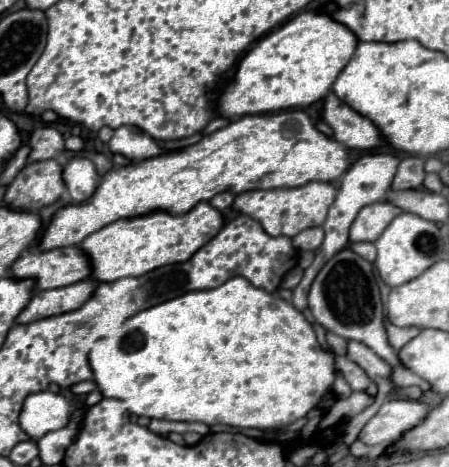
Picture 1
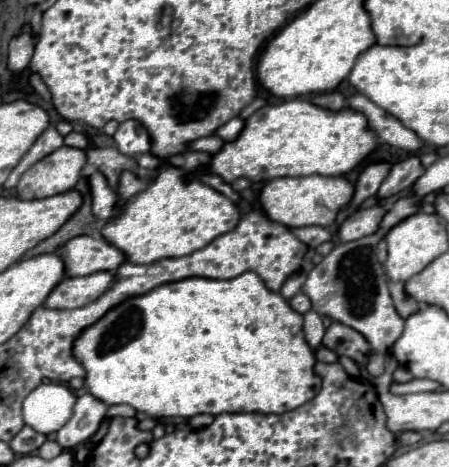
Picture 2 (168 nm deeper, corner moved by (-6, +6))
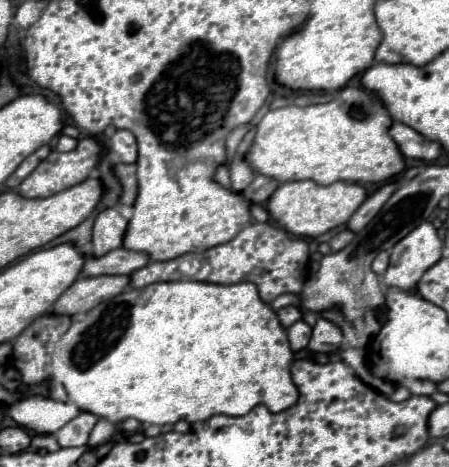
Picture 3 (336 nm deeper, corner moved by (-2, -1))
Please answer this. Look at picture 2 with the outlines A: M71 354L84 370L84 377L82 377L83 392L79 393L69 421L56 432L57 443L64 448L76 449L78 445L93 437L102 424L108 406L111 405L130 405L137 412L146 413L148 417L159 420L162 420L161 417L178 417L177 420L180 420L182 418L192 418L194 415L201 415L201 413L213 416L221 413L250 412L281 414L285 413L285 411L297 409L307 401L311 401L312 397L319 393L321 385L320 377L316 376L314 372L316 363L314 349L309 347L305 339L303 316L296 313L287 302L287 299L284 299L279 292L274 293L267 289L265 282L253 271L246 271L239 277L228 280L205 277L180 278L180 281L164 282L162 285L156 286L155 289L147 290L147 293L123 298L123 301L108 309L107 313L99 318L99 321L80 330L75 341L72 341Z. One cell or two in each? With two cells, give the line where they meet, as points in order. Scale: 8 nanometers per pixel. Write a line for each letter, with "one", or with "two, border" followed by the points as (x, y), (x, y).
A: two, border (83, 392), (90, 393), (107, 406)

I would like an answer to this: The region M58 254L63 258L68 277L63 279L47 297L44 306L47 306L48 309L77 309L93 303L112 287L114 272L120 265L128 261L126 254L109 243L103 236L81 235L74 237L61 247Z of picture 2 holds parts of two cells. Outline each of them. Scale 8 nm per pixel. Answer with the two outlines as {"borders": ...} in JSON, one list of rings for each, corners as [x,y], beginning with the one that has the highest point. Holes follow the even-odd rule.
{"borders":[[[[81,235],[65,243],[58,254],[63,258],[69,277],[91,275],[98,271],[114,273],[127,262],[126,254],[103,236]]],[[[98,271],[91,275],[67,277],[63,279],[49,297],[44,306],[48,309],[77,309],[93,303],[108,291],[114,282],[114,273]]]]}

